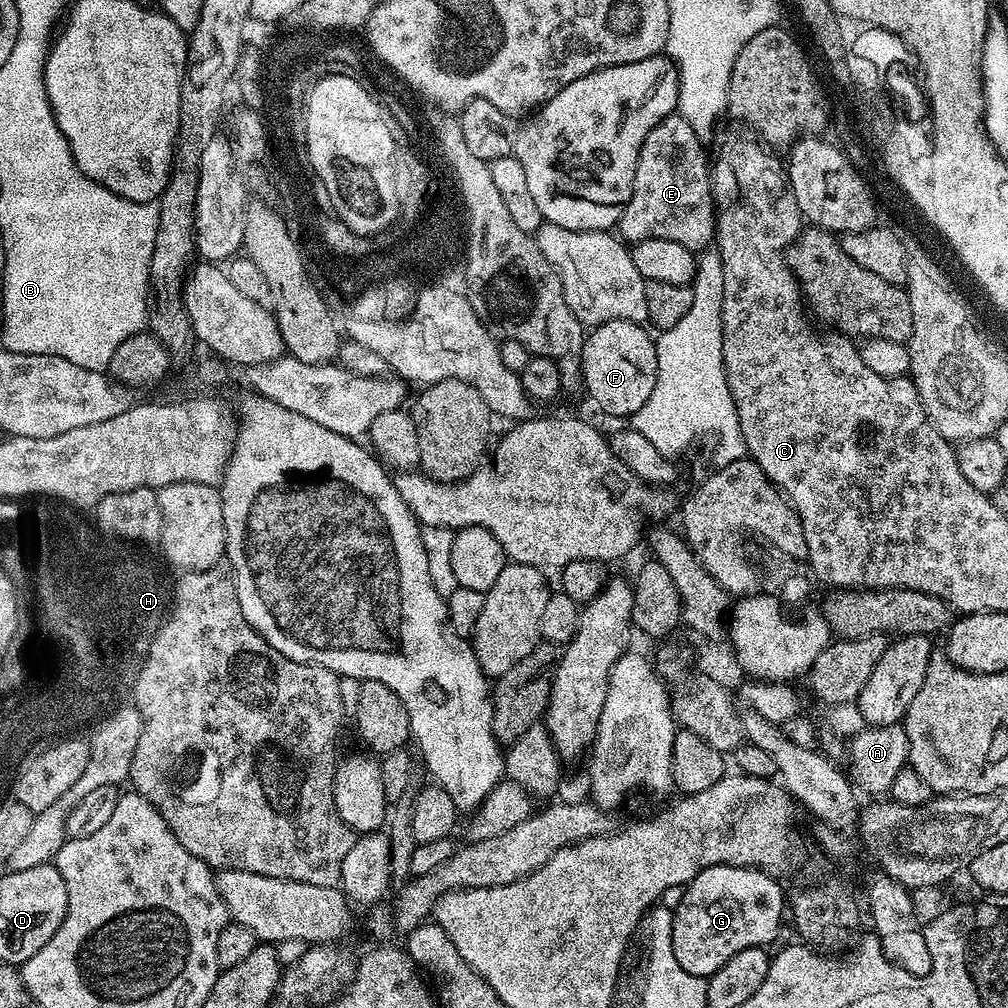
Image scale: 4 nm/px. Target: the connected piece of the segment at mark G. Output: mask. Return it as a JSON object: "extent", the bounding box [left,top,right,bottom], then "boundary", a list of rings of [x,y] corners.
{"extent":[672,866,786,977],"boundary":[[[710,866],[702,870],[683,889],[680,905],[675,905],[672,914],[672,949],[678,966],[695,976],[710,977],[734,954],[747,948],[768,946],[780,932],[780,919],[786,916],[786,892],[780,889],[781,881],[760,872],[756,868],[738,866]]]}

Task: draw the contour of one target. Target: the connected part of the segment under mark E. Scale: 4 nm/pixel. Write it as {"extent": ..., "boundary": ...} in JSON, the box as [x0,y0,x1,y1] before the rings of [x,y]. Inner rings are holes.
{"extent":[618,114,716,254],"boundary":[[[673,114],[665,118],[661,124],[656,124],[646,134],[646,142],[642,142],[642,150],[638,154],[638,166],[634,170],[634,190],[630,194],[630,202],[624,208],[624,212],[620,216],[618,225],[619,239],[627,242],[629,245],[637,244],[643,240],[650,238],[670,238],[674,242],[678,242],[678,246],[686,246],[694,254],[709,247],[713,243],[714,233],[716,231],[716,209],[712,202],[712,182],[710,179],[710,160],[704,157],[705,145],[699,136],[694,134],[694,130],[690,130],[690,126],[678,114]]]}

